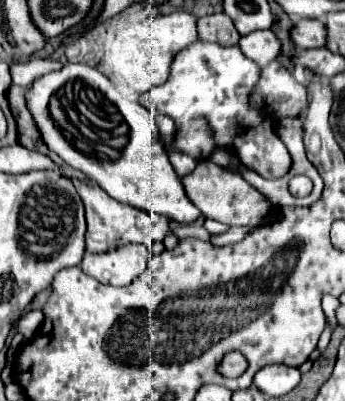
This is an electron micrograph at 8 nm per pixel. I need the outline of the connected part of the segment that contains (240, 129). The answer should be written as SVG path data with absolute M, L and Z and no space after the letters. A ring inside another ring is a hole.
M195 41L195 45L187 45L183 53L175 55L169 79L147 91L141 97L141 103L153 105L155 113L171 117L175 121L175 129L181 129L193 117L203 117L207 125L211 125L211 137L215 137L219 147L235 145L245 167L257 171L265 179L279 179L289 171L291 157L287 147L275 135L273 119L257 113L255 107L249 105L249 93L253 91L259 75L261 67L247 59L237 45L221 47L219 43ZM237 137L241 137L241 143L235 143Z

